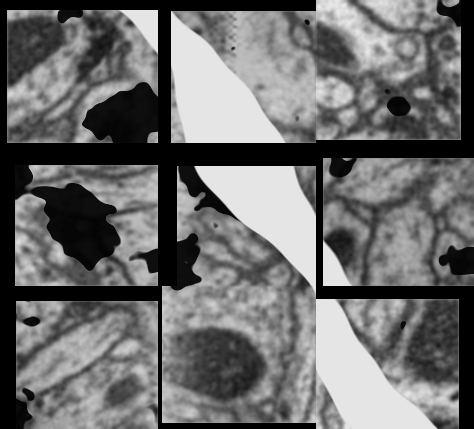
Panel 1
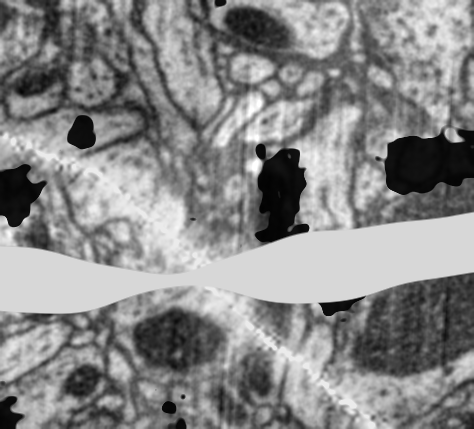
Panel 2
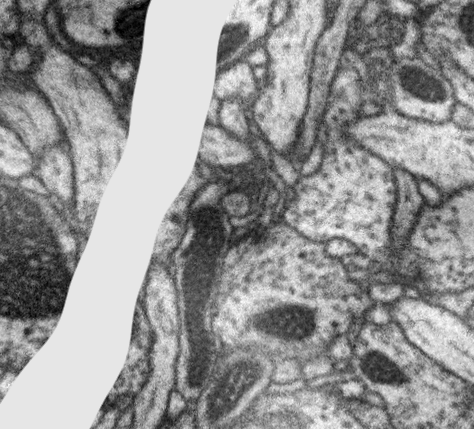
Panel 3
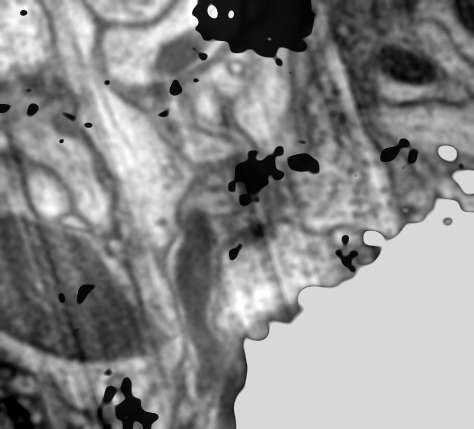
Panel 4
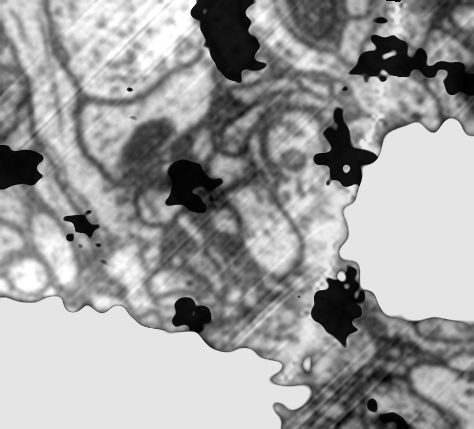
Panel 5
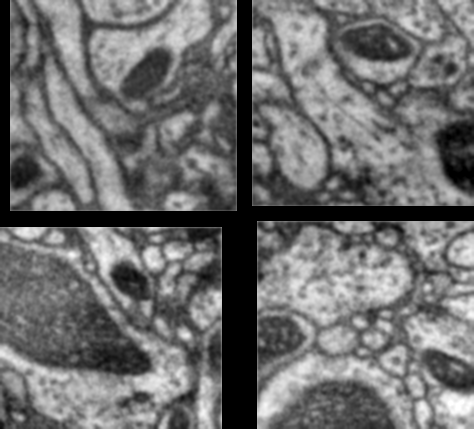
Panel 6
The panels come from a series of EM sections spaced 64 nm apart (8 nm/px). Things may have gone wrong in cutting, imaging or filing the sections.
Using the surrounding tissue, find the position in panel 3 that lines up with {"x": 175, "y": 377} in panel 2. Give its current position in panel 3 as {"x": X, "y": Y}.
{"x": 282, "y": 359}

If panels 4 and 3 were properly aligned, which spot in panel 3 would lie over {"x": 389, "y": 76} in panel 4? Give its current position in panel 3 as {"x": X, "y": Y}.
{"x": 399, "y": 89}

